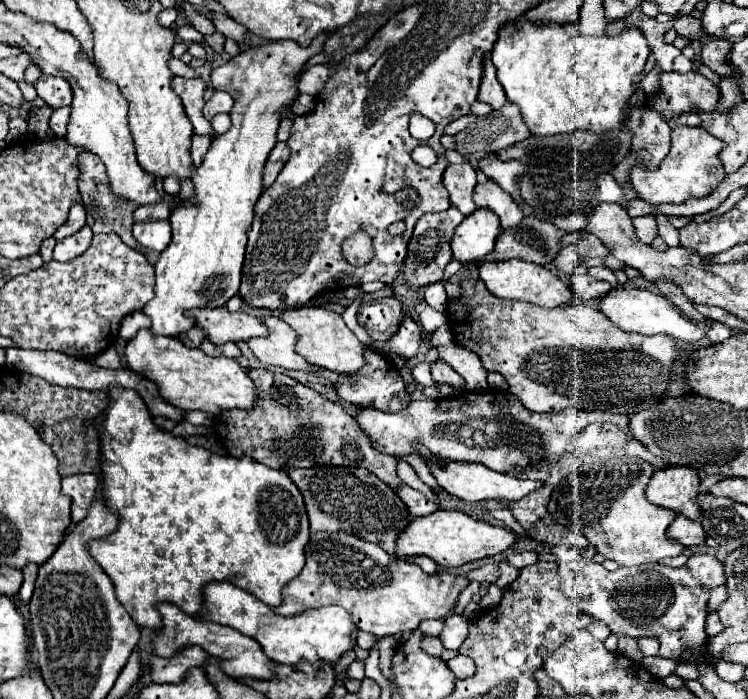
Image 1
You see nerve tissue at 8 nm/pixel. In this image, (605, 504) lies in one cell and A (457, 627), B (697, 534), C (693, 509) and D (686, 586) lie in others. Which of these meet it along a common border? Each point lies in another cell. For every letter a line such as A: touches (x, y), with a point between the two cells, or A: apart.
A: apart
B: touches (671, 537)
C: touches (653, 503)
D: touches (639, 564)

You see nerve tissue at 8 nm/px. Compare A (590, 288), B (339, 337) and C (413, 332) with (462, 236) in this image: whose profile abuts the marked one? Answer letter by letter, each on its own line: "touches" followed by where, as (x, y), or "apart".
A: apart
B: apart
C: apart

